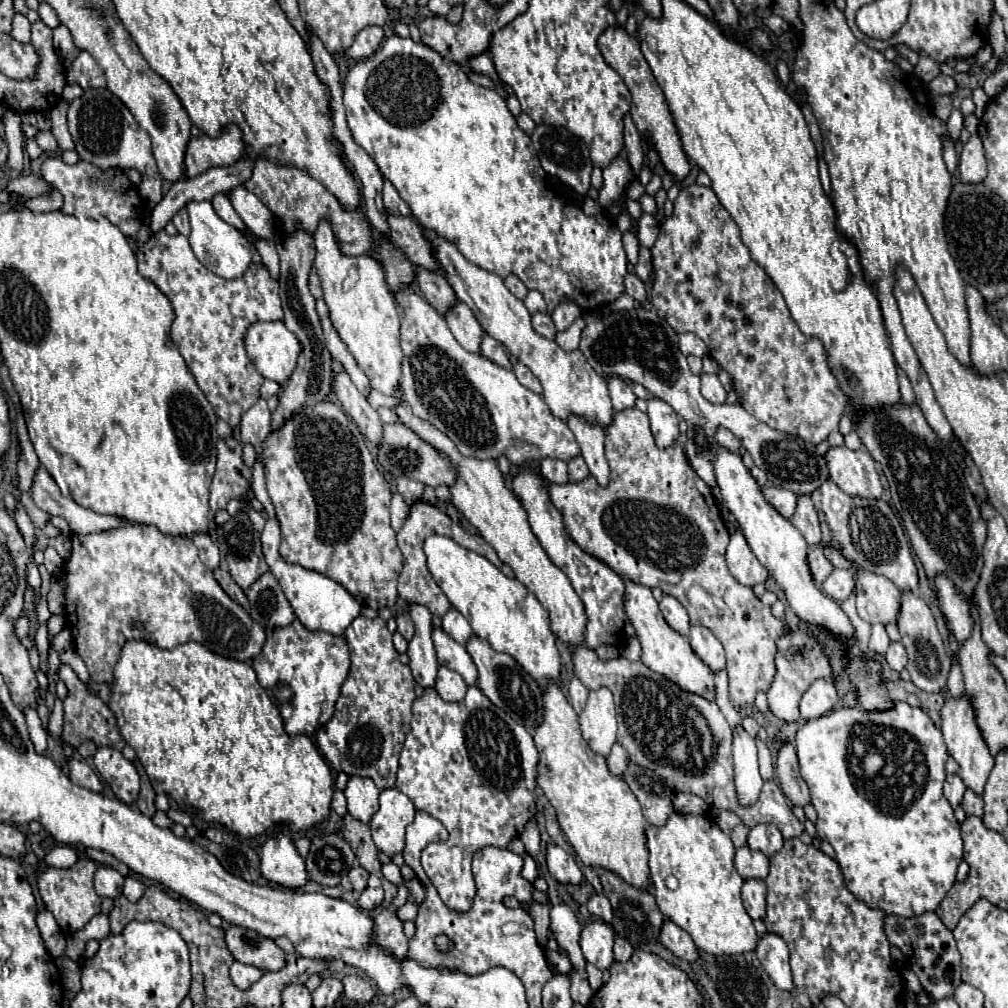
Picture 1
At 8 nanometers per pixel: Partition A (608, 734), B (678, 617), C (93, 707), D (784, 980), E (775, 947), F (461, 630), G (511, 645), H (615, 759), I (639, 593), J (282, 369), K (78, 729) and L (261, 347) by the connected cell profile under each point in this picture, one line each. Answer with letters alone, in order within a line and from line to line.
A
B
C K
D E
F
G
H
I
J L

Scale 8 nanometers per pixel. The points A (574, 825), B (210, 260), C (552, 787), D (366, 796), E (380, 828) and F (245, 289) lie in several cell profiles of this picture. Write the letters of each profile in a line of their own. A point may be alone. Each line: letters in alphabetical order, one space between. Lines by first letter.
A C
B
D
E
F

